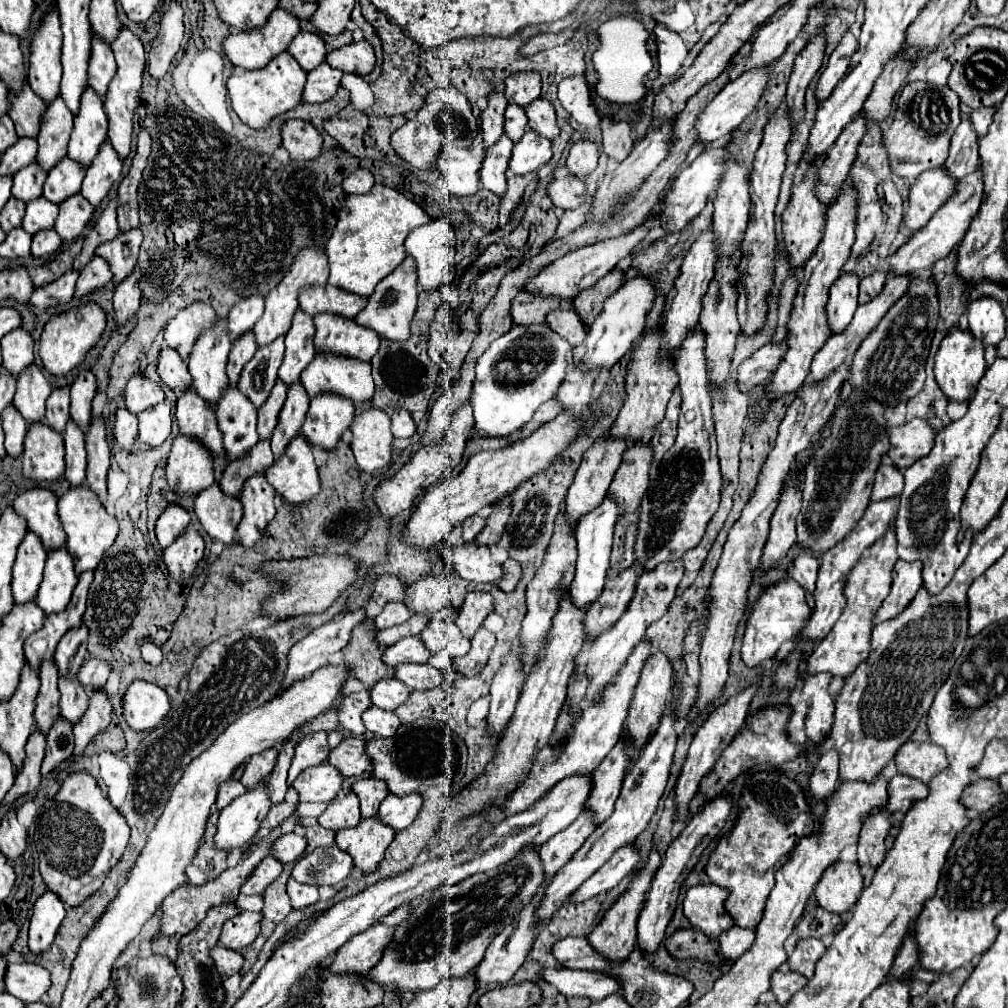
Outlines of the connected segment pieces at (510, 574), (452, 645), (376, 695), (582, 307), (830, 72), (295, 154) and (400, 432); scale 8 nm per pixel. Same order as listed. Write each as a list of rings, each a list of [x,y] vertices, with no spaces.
[[[507,559],[503,563],[503,581],[499,581],[497,587],[501,591],[513,591],[515,585],[519,583],[519,579],[521,579],[521,567],[519,567],[519,563],[515,559]]]
[[[431,619],[427,623],[427,627],[419,633],[419,637],[423,639],[425,647],[437,655],[441,651],[447,649],[449,657],[461,657],[469,651],[469,639],[465,639],[457,625],[453,621],[441,621],[441,619]]]
[[[383,679],[369,689],[373,705],[387,711],[393,711],[395,707],[399,707],[409,697],[409,693],[411,689],[407,689],[407,685],[403,685],[399,679]]]
[[[611,271],[605,277],[601,277],[601,281],[597,281],[595,287],[585,289],[583,293],[579,293],[579,297],[575,297],[573,309],[575,309],[575,313],[579,313],[579,317],[583,317],[583,325],[589,325],[601,313],[603,301],[615,289],[619,289],[621,279],[623,279],[621,271]]]
[[[845,33],[843,39],[841,39],[841,43],[837,45],[837,49],[831,53],[825,71],[823,71],[821,77],[819,77],[817,91],[815,91],[815,99],[817,99],[819,103],[825,101],[825,99],[833,93],[835,85],[837,85],[839,79],[845,75],[847,65],[849,65],[849,59],[851,59],[851,55],[855,53],[855,49],[857,49],[857,39],[853,37],[853,33]]]
[[[299,119],[285,121],[281,137],[283,137],[283,147],[295,161],[309,161],[319,157],[321,153],[323,137],[309,121],[299,121]]]
[[[397,409],[391,415],[391,431],[395,437],[411,437],[415,433],[415,423],[405,409]]]

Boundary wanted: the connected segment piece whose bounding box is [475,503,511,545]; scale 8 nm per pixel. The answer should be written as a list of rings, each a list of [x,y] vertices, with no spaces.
[[[511,503],[501,507],[501,509],[493,509],[491,515],[487,517],[487,521],[485,521],[485,529],[479,533],[475,543],[479,543],[479,545],[495,545],[501,539],[501,533],[503,533],[503,527],[505,527],[509,515],[511,515]]]

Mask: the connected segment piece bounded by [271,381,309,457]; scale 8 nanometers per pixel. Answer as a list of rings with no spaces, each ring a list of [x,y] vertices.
[[[299,381],[299,385],[291,385],[287,393],[287,401],[279,411],[279,421],[273,429],[271,451],[275,457],[279,457],[283,449],[289,445],[289,441],[301,433],[301,425],[307,409],[309,409],[309,397],[307,393],[303,393],[303,385]]]

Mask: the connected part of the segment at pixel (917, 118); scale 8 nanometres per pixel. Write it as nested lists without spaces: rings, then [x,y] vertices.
[[[927,81],[907,83],[897,101],[891,125],[883,131],[881,137],[881,143],[889,155],[891,173],[903,179],[913,179],[923,171],[941,167],[947,159],[949,141],[959,121],[959,97],[947,85],[941,87]]]

